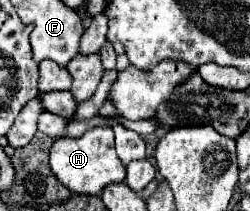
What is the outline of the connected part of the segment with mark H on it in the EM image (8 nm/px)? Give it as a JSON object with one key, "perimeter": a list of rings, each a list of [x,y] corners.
{"perimeter":[[[99,126],[79,138],[57,138],[51,146],[51,170],[57,180],[75,194],[101,194],[107,184],[125,180],[125,166],[115,154],[113,128]]]}

